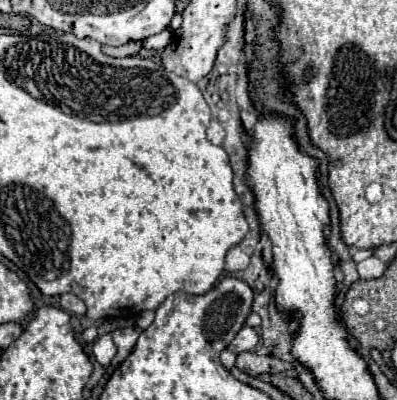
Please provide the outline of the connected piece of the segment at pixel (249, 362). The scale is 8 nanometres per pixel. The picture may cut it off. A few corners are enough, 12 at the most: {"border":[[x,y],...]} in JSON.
{"border":[[241,352],[237,368],[261,376],[271,372],[271,356]]}

